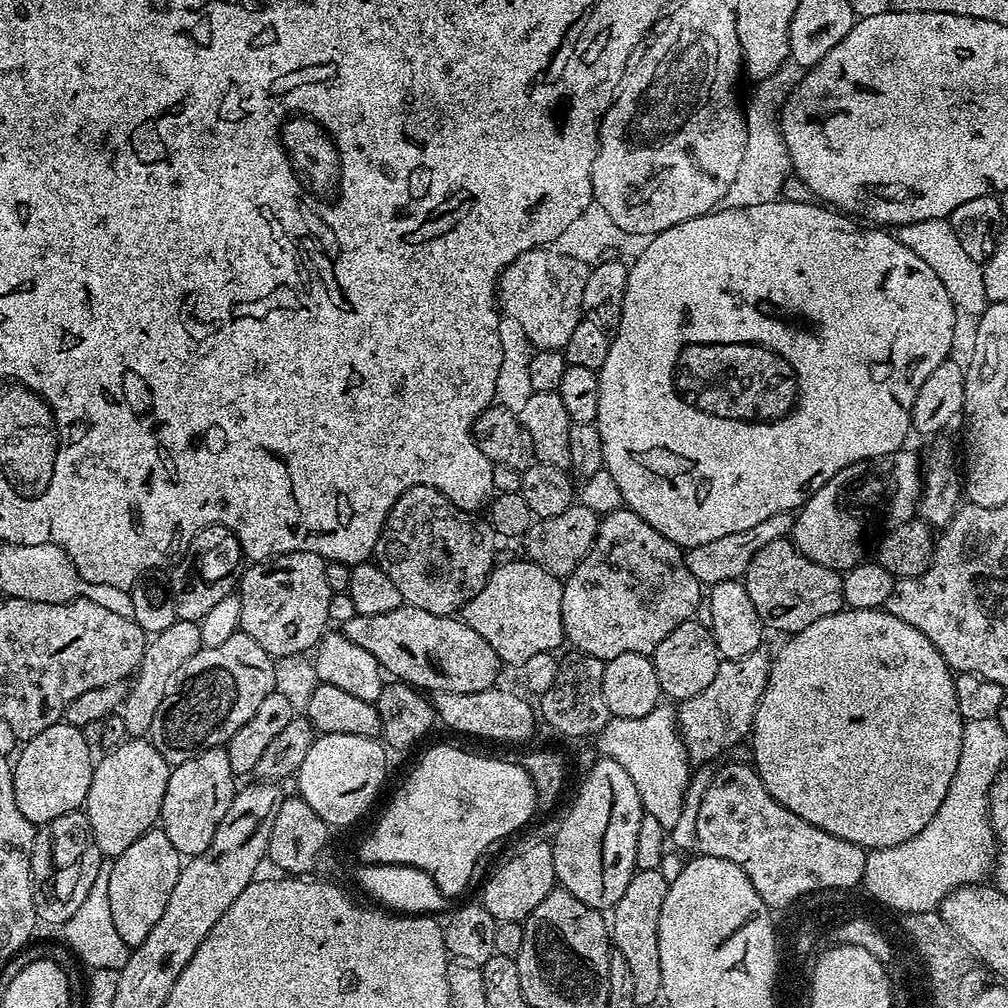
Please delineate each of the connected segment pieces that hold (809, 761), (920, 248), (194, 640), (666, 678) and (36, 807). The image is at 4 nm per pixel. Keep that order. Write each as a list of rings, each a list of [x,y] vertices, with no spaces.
[[[845,607],[843,610],[830,614],[826,618],[818,618],[818,622],[810,622],[810,626],[806,626],[806,630],[793,632],[785,640],[788,641],[781,646],[780,653],[775,653],[770,678],[766,682],[766,690],[758,702],[758,710],[754,714],[754,722],[750,733],[750,745],[752,744],[752,757],[750,757],[750,760],[756,769],[756,773],[762,778],[766,790],[782,806],[786,806],[786,810],[798,814],[798,818],[802,818],[806,822],[834,834],[846,842],[854,842],[859,848],[865,850],[898,846],[902,842],[906,842],[906,838],[914,838],[914,834],[918,834],[918,830],[922,830],[922,826],[926,826],[926,822],[930,822],[930,818],[934,818],[934,814],[938,814],[938,806],[942,806],[942,798],[946,798],[950,778],[954,778],[954,770],[958,770],[958,754],[962,750],[962,730],[965,721],[958,714],[958,698],[954,698],[954,673],[952,669],[942,658],[942,654],[936,649],[934,642],[930,642],[930,638],[926,638],[926,634],[922,634],[922,630],[914,630],[914,626],[910,626],[910,622],[902,622],[902,618],[894,618],[894,614],[879,608],[854,609]]]
[[[948,219],[901,224],[895,229],[894,235],[898,242],[902,242],[902,246],[906,246],[906,250],[918,254],[918,258],[922,258],[922,262],[926,262],[926,266],[938,274],[946,294],[950,294],[950,302],[961,317],[979,318],[987,310],[990,302],[986,298],[984,265],[967,256],[966,249],[958,243],[954,226],[950,226]]]
[[[176,619],[173,624],[166,626],[166,630],[155,633],[145,643],[142,662],[134,673],[128,695],[118,712],[122,722],[126,722],[126,734],[129,738],[144,738],[151,733],[158,706],[162,706],[166,694],[172,692],[186,662],[190,662],[190,658],[194,658],[194,654],[198,654],[205,643],[204,632],[200,628],[203,627],[195,620]]]
[[[695,618],[682,622],[682,626],[670,630],[670,634],[666,634],[662,642],[658,642],[658,646],[650,655],[654,674],[658,674],[661,693],[669,701],[673,700],[672,702],[689,700],[694,698],[694,694],[702,694],[702,690],[710,686],[714,674],[718,674],[718,666],[722,659],[711,628],[699,625]]]
[[[61,722],[42,730],[42,734],[23,741],[14,760],[12,781],[18,810],[22,810],[29,822],[39,826],[54,818],[62,818],[62,814],[67,812],[83,809],[88,799],[93,767],[94,749],[87,744],[81,729]]]

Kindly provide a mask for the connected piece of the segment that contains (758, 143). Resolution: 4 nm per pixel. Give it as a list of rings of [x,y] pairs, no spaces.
[[[787,60],[772,76],[757,81],[754,94],[745,107],[747,142],[738,166],[737,177],[721,200],[721,207],[740,209],[760,206],[781,197],[791,169],[784,135],[780,130],[780,111],[789,94],[800,84],[804,70],[797,63]]]

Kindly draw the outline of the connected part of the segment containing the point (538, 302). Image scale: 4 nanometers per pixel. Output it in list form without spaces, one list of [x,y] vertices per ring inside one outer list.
[[[547,247],[532,248],[514,258],[498,281],[498,304],[503,315],[518,318],[531,347],[559,352],[570,342],[574,326],[582,319],[582,290],[586,290],[589,265],[575,258],[562,257]]]

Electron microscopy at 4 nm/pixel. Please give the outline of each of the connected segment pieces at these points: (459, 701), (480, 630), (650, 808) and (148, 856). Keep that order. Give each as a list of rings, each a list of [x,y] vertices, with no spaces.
[[[493,686],[475,692],[474,694],[450,694],[449,692],[438,692],[431,697],[434,716],[437,721],[440,720],[452,732],[461,732],[464,736],[477,736],[480,740],[497,740],[500,744],[524,744],[536,732],[538,725],[538,716],[532,708],[516,692],[507,692],[501,686]]]
[[[519,558],[497,563],[487,582],[466,602],[462,609],[462,619],[474,634],[486,638],[490,650],[498,654],[501,665],[523,666],[534,658],[534,654],[555,653],[559,644],[565,643],[562,626],[561,577],[550,574],[533,560]]]
[[[661,702],[650,714],[642,714],[642,718],[622,718],[617,716],[608,721],[598,737],[599,755],[609,760],[616,760],[626,774],[630,774],[630,782],[634,782],[634,790],[638,790],[638,798],[642,802],[646,815],[670,830],[678,823],[684,809],[684,795],[690,779],[690,761],[684,748],[684,740],[680,737],[680,729],[676,722],[677,709]]]
[[[153,830],[130,842],[112,864],[109,882],[111,917],[122,942],[134,949],[146,942],[146,934],[150,934],[158,918],[162,918],[162,910],[166,910],[166,902],[170,902],[170,890],[174,890],[174,882],[178,882],[182,857],[174,846],[170,846],[170,838],[166,838],[163,830]]]

